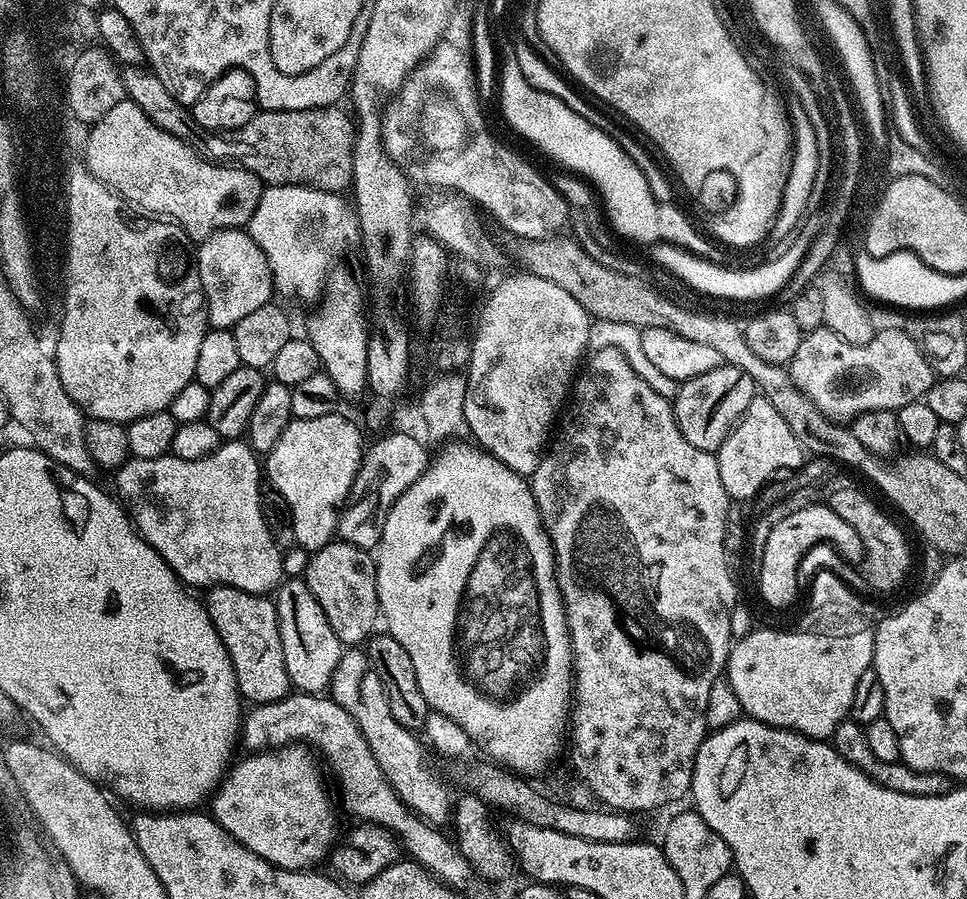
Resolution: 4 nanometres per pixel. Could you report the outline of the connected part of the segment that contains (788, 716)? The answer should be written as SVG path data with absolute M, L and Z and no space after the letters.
M759 628L749 632L747 636L739 637L728 654L726 679L734 694L738 694L738 702L742 702L744 716L761 720L775 728L801 732L803 736L810 736L814 740L832 737L836 727L849 719L850 702L854 702L858 678L862 678L862 674L873 667L875 635L868 630L849 637L836 637L824 632L775 632L772 628Z

